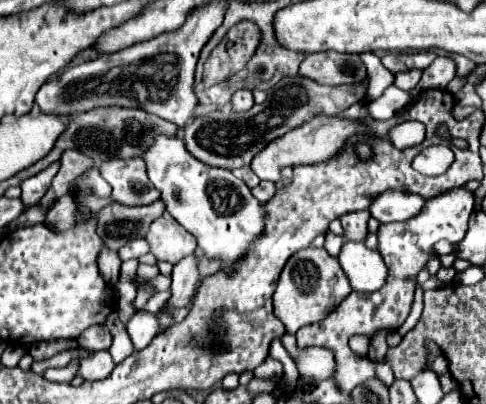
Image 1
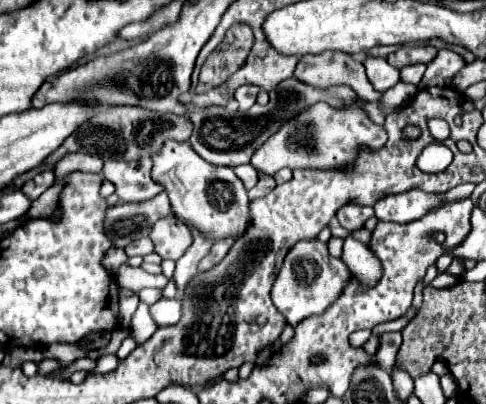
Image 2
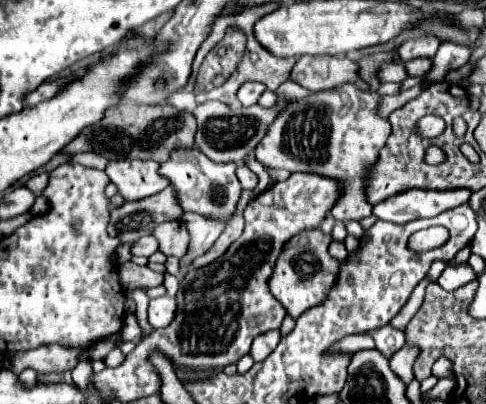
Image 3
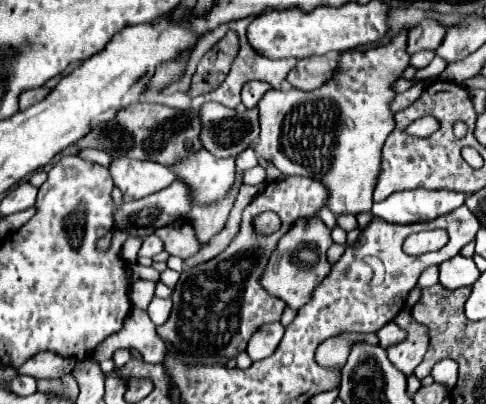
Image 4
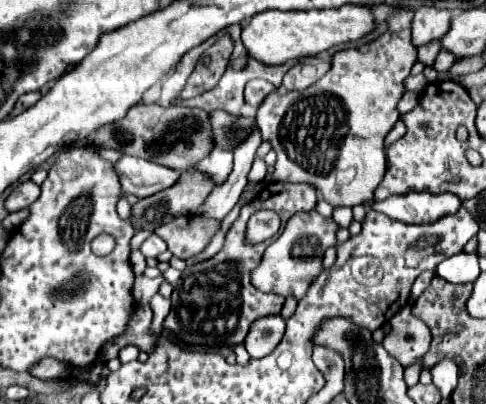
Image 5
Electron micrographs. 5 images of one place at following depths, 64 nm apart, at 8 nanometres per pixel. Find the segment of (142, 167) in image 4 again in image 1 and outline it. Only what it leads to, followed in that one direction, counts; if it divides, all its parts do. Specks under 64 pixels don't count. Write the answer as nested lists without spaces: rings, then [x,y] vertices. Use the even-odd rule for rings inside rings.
[[[108,160],[100,164],[100,174],[112,186],[114,202],[126,206],[152,204],[160,198],[160,192],[152,186],[146,174],[146,162],[136,160]]]

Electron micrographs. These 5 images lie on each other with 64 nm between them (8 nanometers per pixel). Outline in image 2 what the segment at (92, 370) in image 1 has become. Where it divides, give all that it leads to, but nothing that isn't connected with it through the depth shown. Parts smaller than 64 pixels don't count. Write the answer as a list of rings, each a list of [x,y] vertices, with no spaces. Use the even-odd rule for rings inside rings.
[[[102,354],[96,362],[98,362],[96,372],[110,372],[110,370],[114,370],[118,366],[120,358],[116,354]]]

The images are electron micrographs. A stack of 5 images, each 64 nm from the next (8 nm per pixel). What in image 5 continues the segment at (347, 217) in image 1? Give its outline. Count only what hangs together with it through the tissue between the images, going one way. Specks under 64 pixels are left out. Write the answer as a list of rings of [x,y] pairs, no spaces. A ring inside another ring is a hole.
[[[398,8],[388,22],[388,30],[376,40],[360,46],[338,50],[332,56],[332,68],[316,84],[302,92],[272,92],[258,108],[256,124],[264,140],[272,142],[278,154],[276,170],[270,176],[274,182],[312,182],[322,190],[322,196],[332,206],[356,206],[372,198],[376,186],[386,172],[386,156],[382,142],[400,118],[398,102],[404,96],[404,80],[416,62],[418,48],[412,42],[412,16],[408,8]]]

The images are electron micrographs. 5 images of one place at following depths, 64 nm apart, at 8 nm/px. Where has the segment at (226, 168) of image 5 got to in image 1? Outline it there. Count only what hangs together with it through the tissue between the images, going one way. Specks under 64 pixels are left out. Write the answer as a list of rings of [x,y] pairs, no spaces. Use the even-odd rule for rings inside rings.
[[[158,136],[156,144],[148,148],[142,156],[146,160],[148,168],[148,178],[150,182],[160,190],[162,200],[166,202],[166,210],[178,220],[190,234],[196,236],[198,248],[204,250],[208,258],[220,258],[222,260],[222,270],[230,270],[238,258],[244,256],[248,244],[260,236],[264,230],[264,220],[262,220],[262,204],[250,194],[250,188],[238,180],[230,170],[226,168],[212,168],[200,160],[196,160],[182,138],[178,136]]]

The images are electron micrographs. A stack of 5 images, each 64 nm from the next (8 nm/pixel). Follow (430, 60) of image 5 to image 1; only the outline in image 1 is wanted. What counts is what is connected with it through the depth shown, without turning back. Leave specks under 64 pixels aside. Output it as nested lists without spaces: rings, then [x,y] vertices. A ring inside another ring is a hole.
[[[412,68],[412,70],[406,70],[406,72],[398,72],[396,80],[394,80],[394,86],[402,88],[402,90],[412,90],[418,84],[420,76],[422,76],[422,70],[418,70],[418,68]]]

